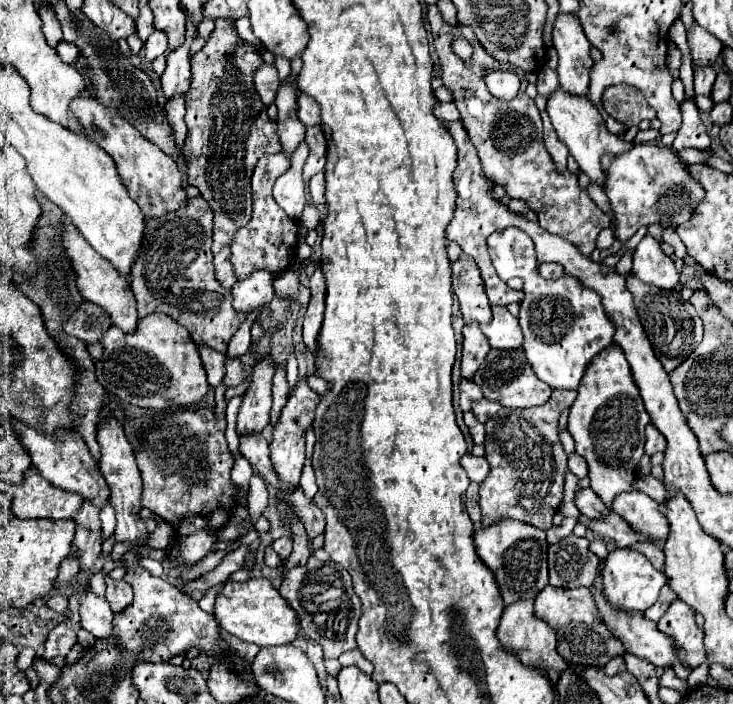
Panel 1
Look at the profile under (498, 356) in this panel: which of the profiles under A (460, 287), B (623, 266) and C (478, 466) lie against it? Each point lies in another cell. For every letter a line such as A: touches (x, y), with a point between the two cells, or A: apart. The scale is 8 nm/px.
A: apart
B: apart
C: apart

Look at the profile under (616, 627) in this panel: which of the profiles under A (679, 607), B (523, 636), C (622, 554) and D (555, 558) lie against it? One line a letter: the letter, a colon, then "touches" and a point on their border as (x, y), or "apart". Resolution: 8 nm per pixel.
A: touches (670, 638)
B: apart
C: touches (611, 604)
D: touches (595, 581)

